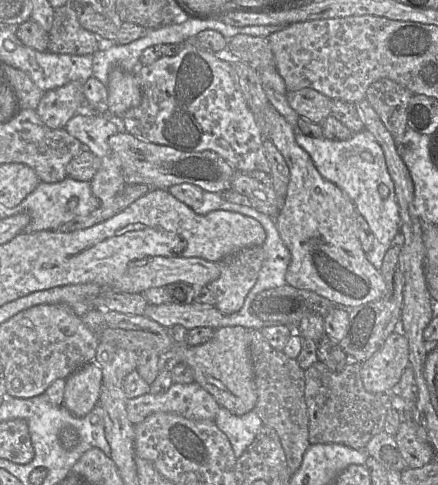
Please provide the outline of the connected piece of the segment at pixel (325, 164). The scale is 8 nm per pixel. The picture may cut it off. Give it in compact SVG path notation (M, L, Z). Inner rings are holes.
M366 129L354 133L346 141L334 141L324 137L313 138L297 132L295 140L309 154L322 177L346 193L355 208L366 220L374 234L374 244L372 250L365 252L365 255L367 260L380 270L384 256L399 231L399 206L395 197L395 186L387 170L381 146ZM381 183L389 188L387 198L382 198L378 193L378 186Z

